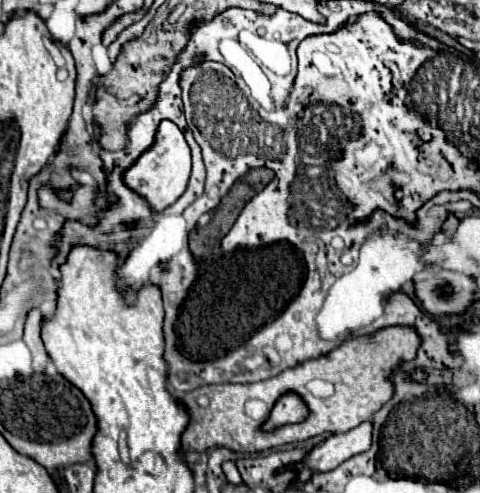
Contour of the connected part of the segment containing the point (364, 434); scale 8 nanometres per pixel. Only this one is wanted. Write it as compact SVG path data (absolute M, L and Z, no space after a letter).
M371 420L359 424L357 428L351 428L349 432L333 434L323 444L315 446L311 450L311 454L305 456L303 464L297 466L297 472L301 472L307 466L313 474L333 470L341 462L349 460L351 456L369 450L371 440L373 440L373 422Z

